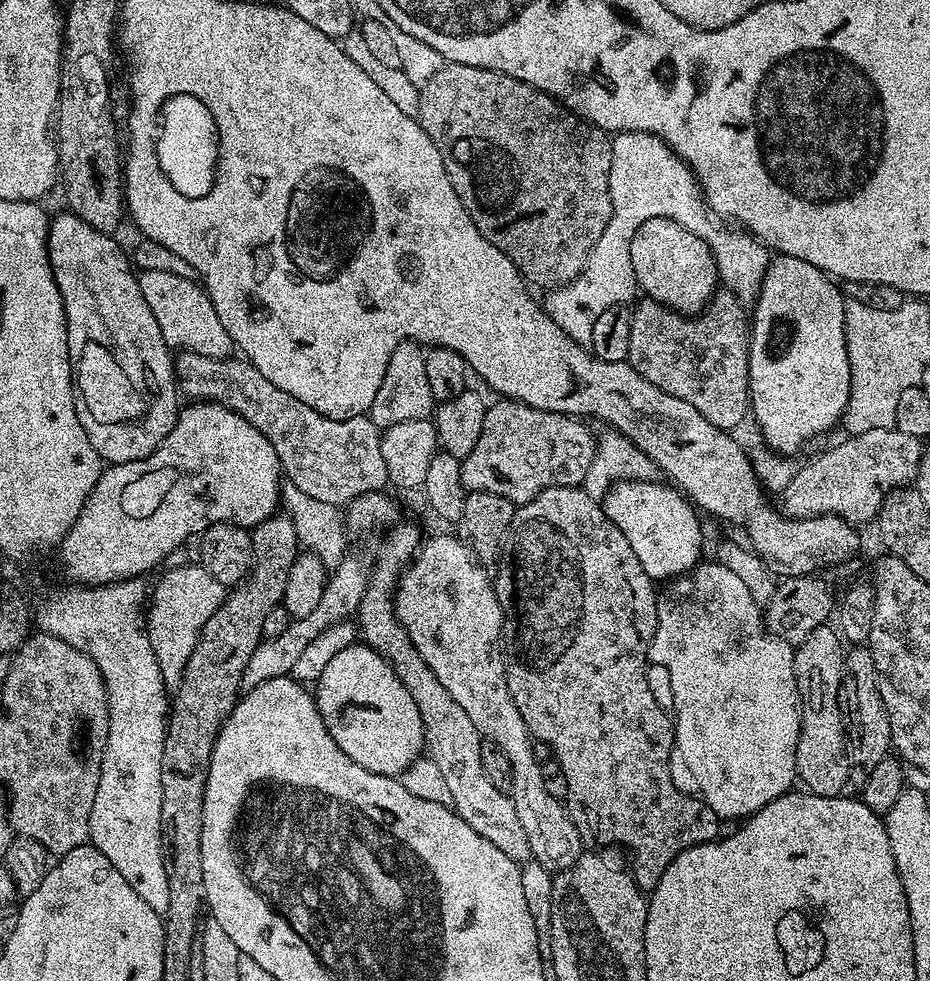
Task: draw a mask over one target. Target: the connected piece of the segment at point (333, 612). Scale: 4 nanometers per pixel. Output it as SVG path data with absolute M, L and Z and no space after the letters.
M346 555L339 566L331 569L325 582L325 592L319 599L318 606L309 615L293 619L286 626L286 630L276 632L272 634L272 637L269 635L267 638L261 639L254 654L250 654L250 662L242 674L241 689L257 688L270 678L291 674L294 670L294 662L298 662L298 658L302 658L306 646L310 646L310 642L314 638L318 638L318 634L322 634L322 630L326 630L326 626L334 626L338 622L355 617L360 611L360 603L368 589L369 575L370 560L368 564L368 560L364 556Z

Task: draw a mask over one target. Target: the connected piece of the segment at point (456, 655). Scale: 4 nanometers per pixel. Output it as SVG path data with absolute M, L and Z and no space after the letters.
M432 536L429 540L427 537L413 556L412 563L400 573L400 582L394 593L396 617L400 619L410 642L414 642L414 650L418 650L422 662L426 662L426 666L430 666L434 672L434 678L446 686L450 698L454 698L454 702L466 710L466 715L470 717L470 722L474 722L481 737L494 741L502 754L506 754L512 771L510 795L514 802L514 814L518 814L518 822L522 822L522 830L526 830L526 842L530 842L534 859L546 866L550 873L566 872L582 854L580 831L574 826L565 801L546 790L546 782L542 782L541 761L536 760L536 752L532 749L534 741L528 734L526 722L522 722L522 714L518 714L518 706L514 706L514 698L510 698L504 677L505 657L502 655L504 615L493 581L489 573L488 576L484 573L487 571L464 541L452 536Z

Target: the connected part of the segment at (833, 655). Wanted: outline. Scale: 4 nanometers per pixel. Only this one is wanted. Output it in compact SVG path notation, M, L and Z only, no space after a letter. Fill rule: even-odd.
M825 626L814 630L814 634L810 634L810 638L806 638L794 652L796 685L800 691L796 774L799 783L814 796L839 796L850 784L848 737L844 735L846 717L840 710L845 651L839 631Z

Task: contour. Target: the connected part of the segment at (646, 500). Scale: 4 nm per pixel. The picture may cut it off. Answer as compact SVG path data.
M619 481L602 497L602 507L606 518L626 534L630 550L634 550L638 562L642 562L642 570L646 570L648 577L654 582L671 582L701 563L700 547L704 544L704 532L700 529L701 517L688 497L675 487L660 483Z

